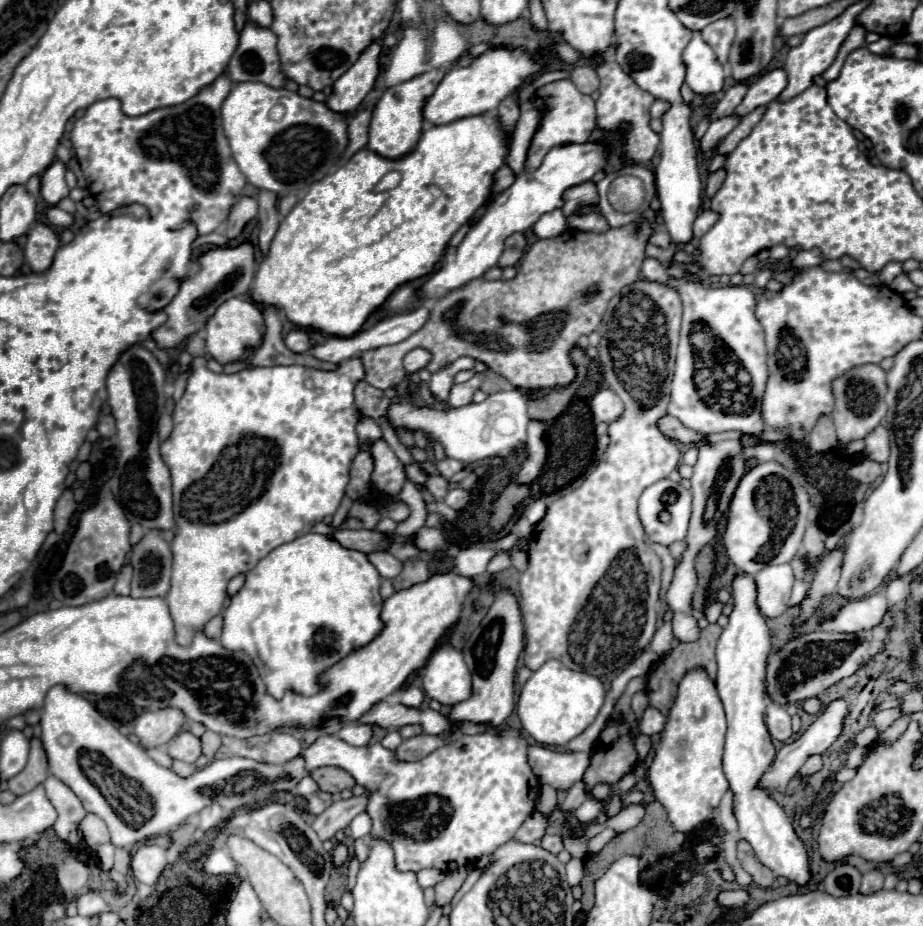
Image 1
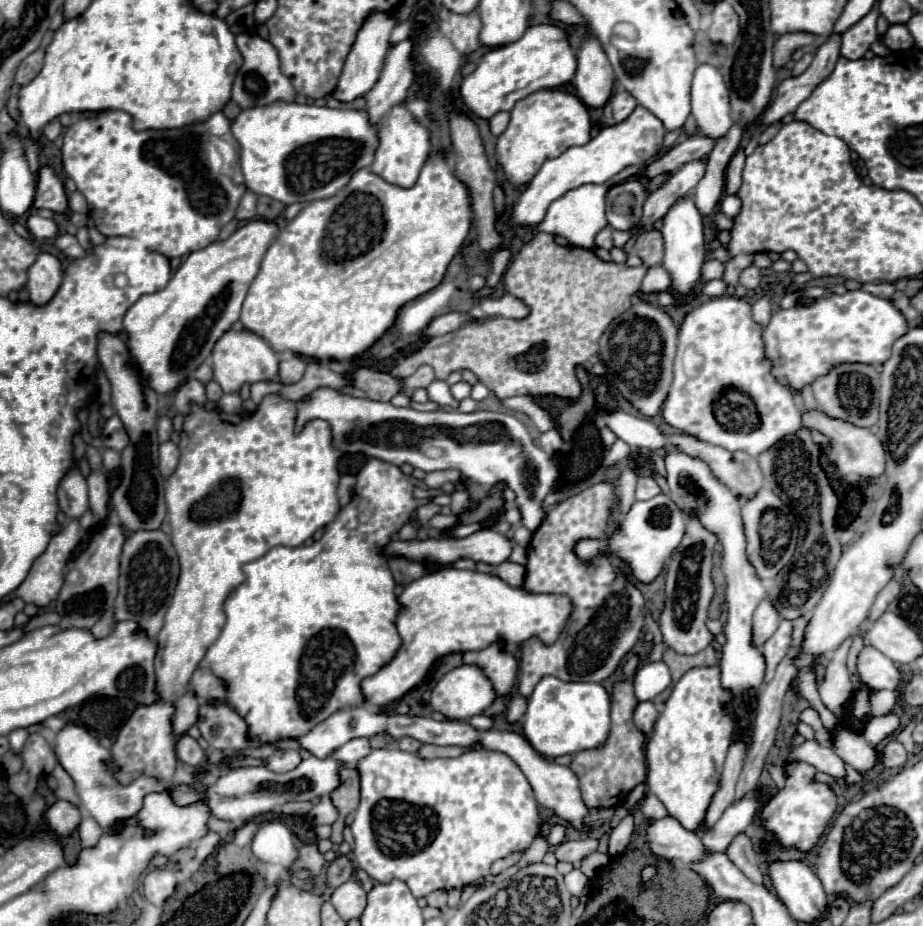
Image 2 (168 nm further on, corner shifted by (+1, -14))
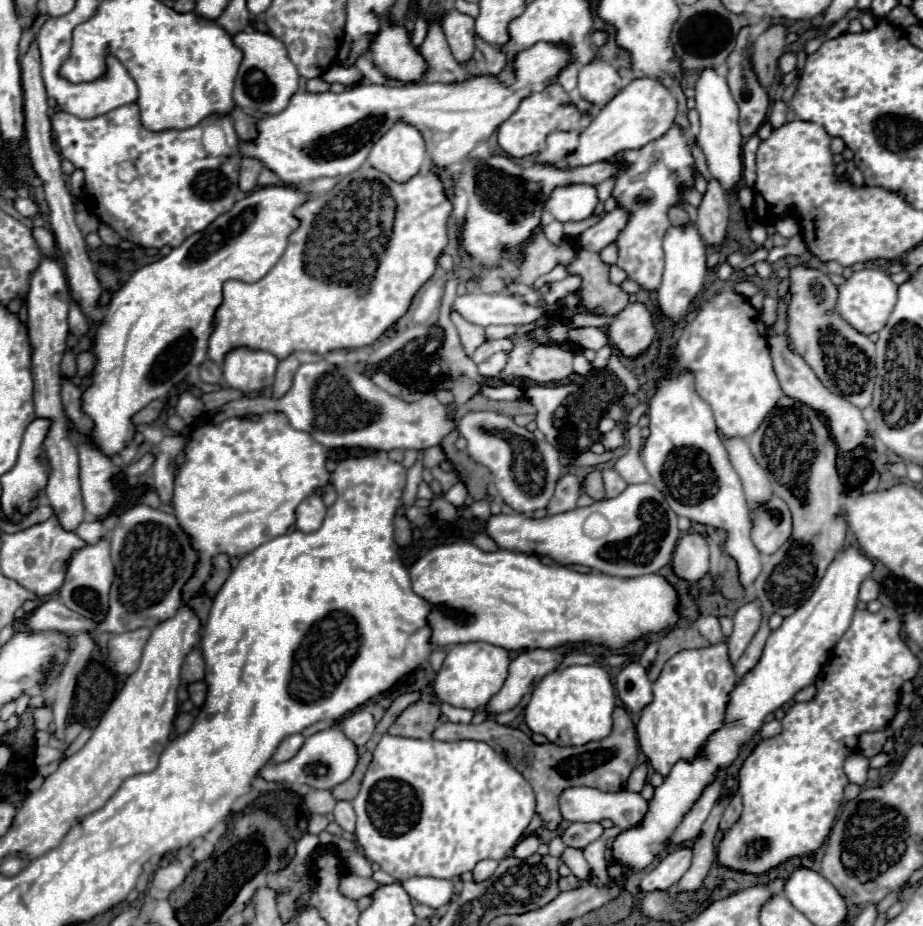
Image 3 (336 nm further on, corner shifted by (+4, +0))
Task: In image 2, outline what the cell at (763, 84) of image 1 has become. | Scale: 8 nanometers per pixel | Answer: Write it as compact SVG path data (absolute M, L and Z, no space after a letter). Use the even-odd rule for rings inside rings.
M733 124L729 134L715 142L715 148L711 150L707 160L705 176L695 188L695 206L701 212L701 216L711 216L717 210L725 192L725 170L737 146L741 144L741 136L743 130L739 128L739 124Z

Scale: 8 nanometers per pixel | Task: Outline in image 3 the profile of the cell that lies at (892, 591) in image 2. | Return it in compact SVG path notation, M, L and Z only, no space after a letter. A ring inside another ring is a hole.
M872 578L864 580L864 584L860 588L860 600L862 602L872 602L872 600L878 598L878 594L880 594L880 584L876 580L872 580Z

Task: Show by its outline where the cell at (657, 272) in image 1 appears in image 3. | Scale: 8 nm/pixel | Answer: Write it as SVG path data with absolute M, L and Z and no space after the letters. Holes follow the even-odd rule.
M734 290L716 292L684 328L676 346L676 370L694 374L696 392L712 406L716 428L726 438L752 436L784 396L772 366L766 326L748 298Z

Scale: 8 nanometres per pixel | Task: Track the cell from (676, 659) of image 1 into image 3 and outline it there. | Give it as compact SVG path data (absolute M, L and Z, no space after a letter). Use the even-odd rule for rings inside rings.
M676 626L676 628L670 628L666 634L660 636L662 638L662 646L658 650L658 656L654 660L654 664L648 668L648 678L650 682L656 682L660 672L662 672L662 666L680 650L688 650L688 648L706 648L710 642L700 636L700 632L696 632L696 628L690 628L690 626Z

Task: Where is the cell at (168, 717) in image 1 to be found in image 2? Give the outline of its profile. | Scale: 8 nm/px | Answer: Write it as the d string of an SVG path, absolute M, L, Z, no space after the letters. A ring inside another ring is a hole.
M189 690L175 702L175 716L173 716L175 734L177 736L185 734L197 722L197 716L199 716L199 700Z

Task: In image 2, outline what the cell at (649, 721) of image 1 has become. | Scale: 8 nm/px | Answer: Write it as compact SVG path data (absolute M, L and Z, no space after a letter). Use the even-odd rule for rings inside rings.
M637 702L635 710L633 710L633 722L645 734L649 734L653 730L657 716L659 716L659 712L653 702Z

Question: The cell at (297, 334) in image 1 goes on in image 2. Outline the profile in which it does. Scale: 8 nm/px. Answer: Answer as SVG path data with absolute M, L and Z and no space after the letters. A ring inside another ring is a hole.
M289 356L283 358L279 364L279 382L281 384L295 384L303 378L307 362L301 356Z

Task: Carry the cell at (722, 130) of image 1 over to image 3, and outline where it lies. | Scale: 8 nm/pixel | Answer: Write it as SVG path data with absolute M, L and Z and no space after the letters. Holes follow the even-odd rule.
M622 206L604 214L596 226L592 226L580 234L580 240L578 240L580 246L584 246L592 252L600 252L604 246L608 246L610 242L614 242L618 238L618 234L628 224L628 218L630 218L630 212Z

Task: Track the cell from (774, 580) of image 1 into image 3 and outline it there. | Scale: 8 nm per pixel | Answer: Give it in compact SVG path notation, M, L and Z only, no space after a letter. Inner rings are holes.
M758 600L746 602L734 616L734 632L728 638L728 652L732 656L732 662L740 658L744 648L750 644L754 634L758 632L764 618L764 608Z

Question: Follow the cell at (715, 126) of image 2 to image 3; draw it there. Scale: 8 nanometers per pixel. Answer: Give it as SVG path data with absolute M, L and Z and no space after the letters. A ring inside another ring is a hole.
M704 68L694 84L694 100L696 100L696 110L700 114L700 134L696 136L706 160L708 160L708 170L710 174L720 180L724 190L732 192L740 178L742 178L742 136L738 128L738 108L736 102L732 100L732 94L728 90L726 78L718 74L714 68Z

